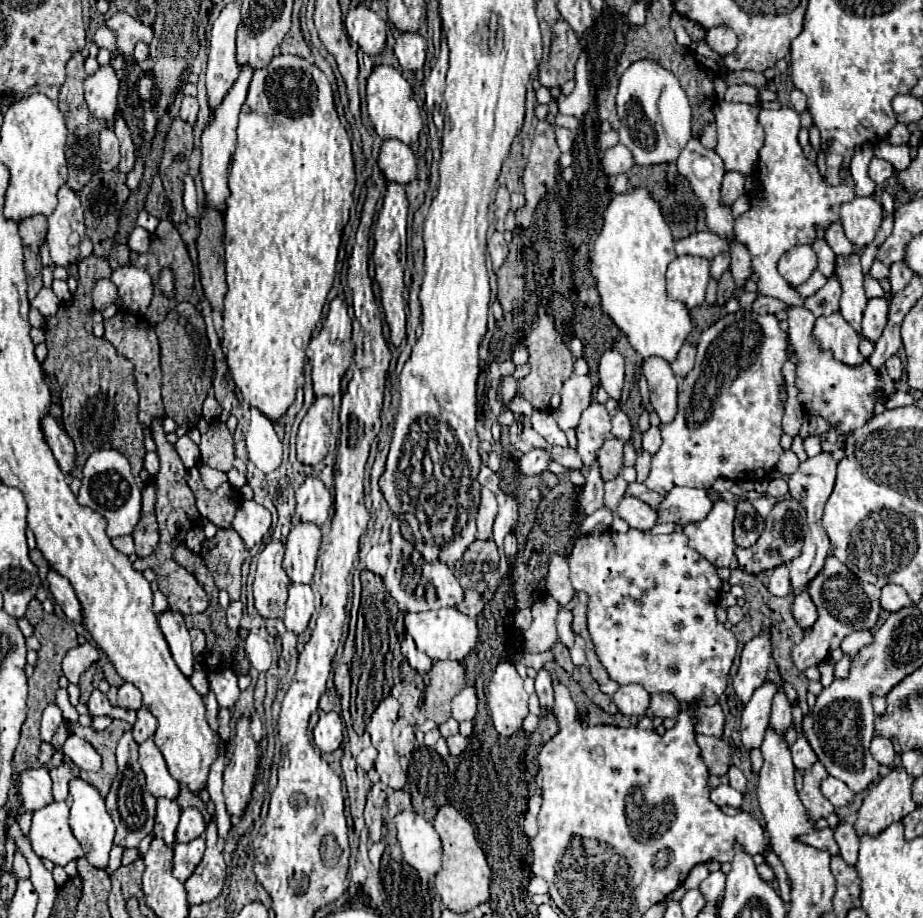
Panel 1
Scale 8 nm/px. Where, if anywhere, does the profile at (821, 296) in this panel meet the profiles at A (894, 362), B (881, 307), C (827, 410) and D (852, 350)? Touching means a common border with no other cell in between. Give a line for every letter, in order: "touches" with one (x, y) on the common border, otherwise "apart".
A: apart
B: apart
C: touches (810, 311)
D: touches (827, 315)

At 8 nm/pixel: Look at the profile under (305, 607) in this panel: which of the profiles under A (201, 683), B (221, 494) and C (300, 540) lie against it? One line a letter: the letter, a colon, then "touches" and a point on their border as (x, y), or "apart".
A: apart
B: apart
C: touches (299, 583)

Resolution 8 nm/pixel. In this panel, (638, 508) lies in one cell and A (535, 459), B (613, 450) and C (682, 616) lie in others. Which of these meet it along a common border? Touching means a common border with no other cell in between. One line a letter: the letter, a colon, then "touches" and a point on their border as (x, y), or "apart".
A: apart
B: apart
C: touches (638, 529)

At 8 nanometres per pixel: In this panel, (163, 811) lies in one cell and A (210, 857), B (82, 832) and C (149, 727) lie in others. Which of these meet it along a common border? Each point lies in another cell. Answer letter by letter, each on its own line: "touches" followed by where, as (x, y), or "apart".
A: apart
B: apart
C: apart

